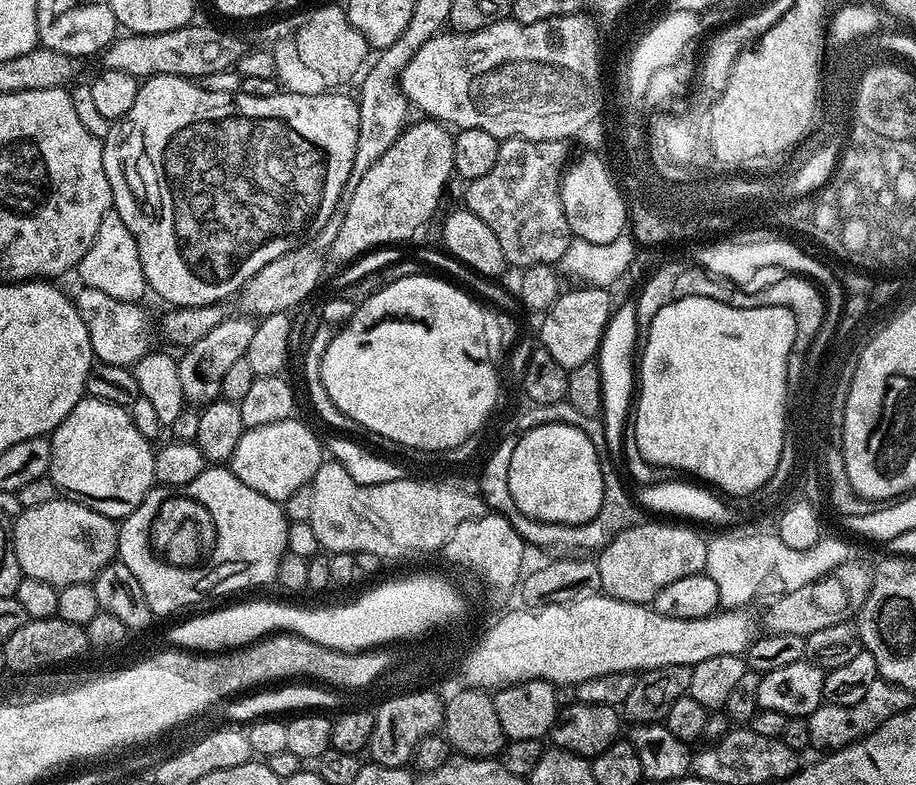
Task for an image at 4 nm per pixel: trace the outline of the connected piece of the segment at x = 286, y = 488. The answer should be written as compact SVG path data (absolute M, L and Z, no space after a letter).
M293 418L282 422L270 422L266 426L244 431L242 438L238 438L238 446L232 455L230 467L239 480L246 482L246 486L250 486L250 490L258 490L258 494L266 494L266 498L283 502L290 498L290 494L294 494L294 490L312 483L314 474L320 469L325 459L326 452L322 447L322 440L320 442L319 438L299 418Z

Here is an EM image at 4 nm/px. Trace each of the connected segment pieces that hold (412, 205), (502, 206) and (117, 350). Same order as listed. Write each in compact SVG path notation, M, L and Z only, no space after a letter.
M420 118L420 121L409 123L403 134L362 174L362 182L354 186L352 197L343 205L344 217L338 238L332 244L332 252L343 262L352 262L357 257L379 249L381 246L396 246L399 240L408 240L432 215L444 196L444 187L448 179L454 176L454 136L443 123L431 118Z
M513 136L501 143L498 162L490 174L467 181L463 203L494 230L505 261L517 264L517 269L535 264L559 265L572 242L558 183L569 151L563 140L523 140Z
M81 287L79 291L74 303L86 322L93 357L101 364L135 366L153 347L152 320L143 308L145 305L134 300L110 298L110 294L93 288Z

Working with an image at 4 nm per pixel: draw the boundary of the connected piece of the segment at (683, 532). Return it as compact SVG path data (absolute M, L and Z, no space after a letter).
M651 522L649 526L636 527L636 531L632 532L620 528L603 545L605 548L601 550L600 556L595 557L603 595L622 602L648 606L658 590L670 586L670 582L678 582L678 578L704 572L708 547L700 543L701 533L684 522L664 523L668 524Z

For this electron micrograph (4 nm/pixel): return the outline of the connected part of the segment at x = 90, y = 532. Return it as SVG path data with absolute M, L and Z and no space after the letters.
M57 498L50 502L45 502L43 506L23 509L15 517L14 523L10 528L10 535L21 573L30 578L42 578L42 582L55 584L59 589L65 588L67 584L87 584L95 581L96 575L107 564L111 564L117 559L117 521L111 520L108 516L98 514L98 510L81 504L79 499Z

